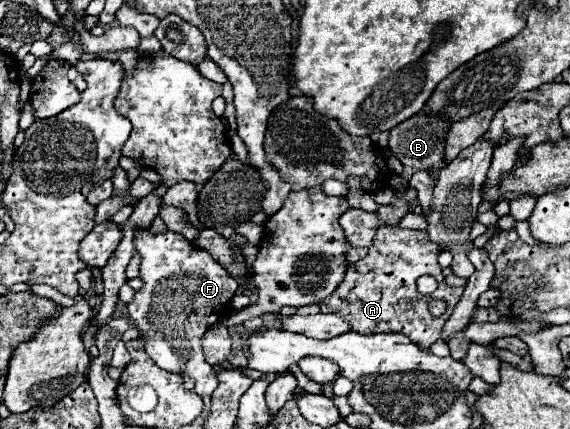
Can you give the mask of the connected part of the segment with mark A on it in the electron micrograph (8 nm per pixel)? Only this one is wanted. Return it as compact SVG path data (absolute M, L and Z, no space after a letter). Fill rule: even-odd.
M382 227L378 229L376 237L374 237L374 245L368 249L368 255L364 259L360 259L358 263L348 265L346 269L346 279L338 285L338 289L326 297L320 303L322 313L336 313L342 319L346 319L354 331L362 333L362 335L374 335L374 333L402 333L406 337L410 337L416 345L428 349L432 343L436 343L440 339L442 327L444 323L450 319L456 303L460 301L464 293L464 287L448 287L444 283L444 275L440 271L438 265L438 245L430 243L430 237L426 235L426 231L412 231L412 229L398 229L398 227ZM422 275L432 275L438 281L438 289L430 295L422 295L416 289L416 279ZM432 299L442 299L448 303L448 309L442 317L434 319L428 311L428 305Z

